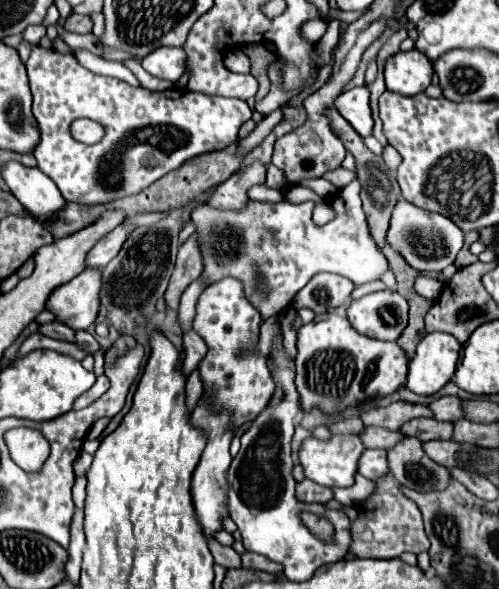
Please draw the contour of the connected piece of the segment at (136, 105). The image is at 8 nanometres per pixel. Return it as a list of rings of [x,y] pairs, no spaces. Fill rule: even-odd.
[[[40,44],[32,46],[30,58],[26,62],[30,88],[34,96],[32,112],[40,126],[40,144],[34,150],[34,158],[38,160],[38,168],[56,182],[66,202],[76,204],[108,204],[118,198],[126,198],[142,192],[152,182],[162,178],[164,174],[180,168],[186,160],[196,158],[206,152],[224,150],[236,142],[240,126],[252,118],[252,112],[244,100],[206,96],[190,90],[170,88],[164,92],[152,92],[142,86],[134,88],[118,78],[108,78],[90,72],[84,68],[74,54],[62,54],[56,50],[46,50]],[[76,118],[90,118],[104,126],[106,134],[98,144],[82,144],[72,138],[70,124]]]

